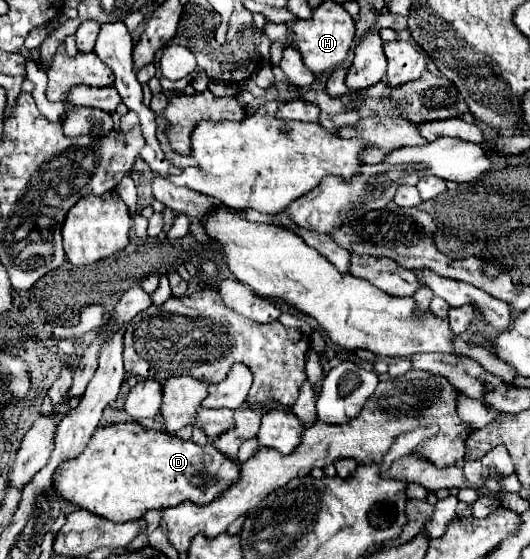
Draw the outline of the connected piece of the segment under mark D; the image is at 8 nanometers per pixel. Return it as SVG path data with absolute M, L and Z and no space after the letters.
M120 422L98 428L84 452L58 466L54 484L66 500L80 508L112 522L130 522L146 510L176 506L184 500L210 504L238 478L240 462L216 450L212 442L200 446L162 430L146 430L138 422Z

